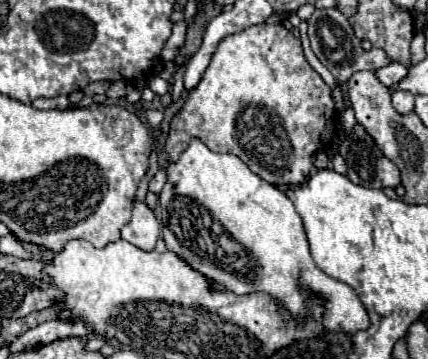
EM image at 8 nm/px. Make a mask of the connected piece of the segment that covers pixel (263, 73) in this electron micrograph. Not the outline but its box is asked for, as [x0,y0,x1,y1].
[164,23,336,185]

